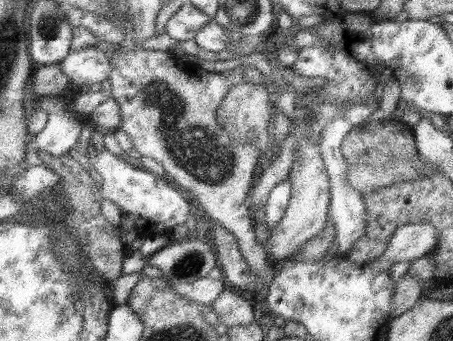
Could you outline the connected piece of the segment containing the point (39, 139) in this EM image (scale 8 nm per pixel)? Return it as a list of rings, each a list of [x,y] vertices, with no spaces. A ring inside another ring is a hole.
[[[62,94],[55,97],[41,97],[36,101],[37,109],[42,109],[47,113],[47,120],[42,130],[29,138],[31,143],[28,143],[27,140],[29,151],[42,151],[53,158],[58,158],[71,148],[77,151],[75,143],[84,122],[68,110],[68,95]]]

